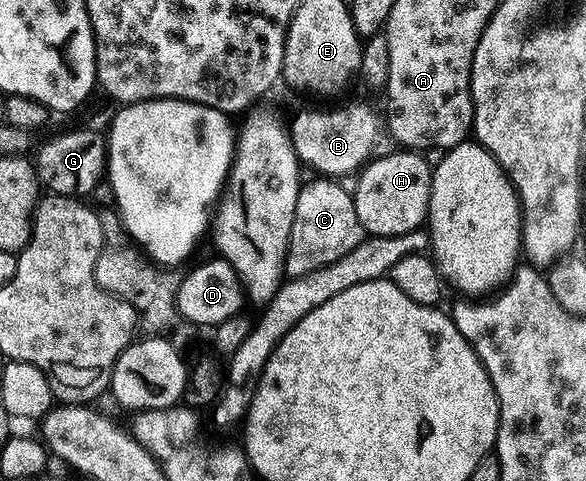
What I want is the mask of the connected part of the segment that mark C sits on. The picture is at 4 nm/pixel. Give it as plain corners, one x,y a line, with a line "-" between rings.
314,178
311,184
301,185
296,214
290,231
290,247
286,254
287,277
293,278
320,270
324,266
343,260
356,246
367,239
366,227
356,216
351,189
341,188
334,178

